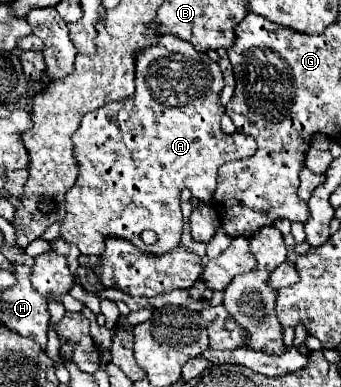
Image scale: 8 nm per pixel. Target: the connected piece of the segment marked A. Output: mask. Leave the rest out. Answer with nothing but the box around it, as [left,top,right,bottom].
[60,36,256,254]

